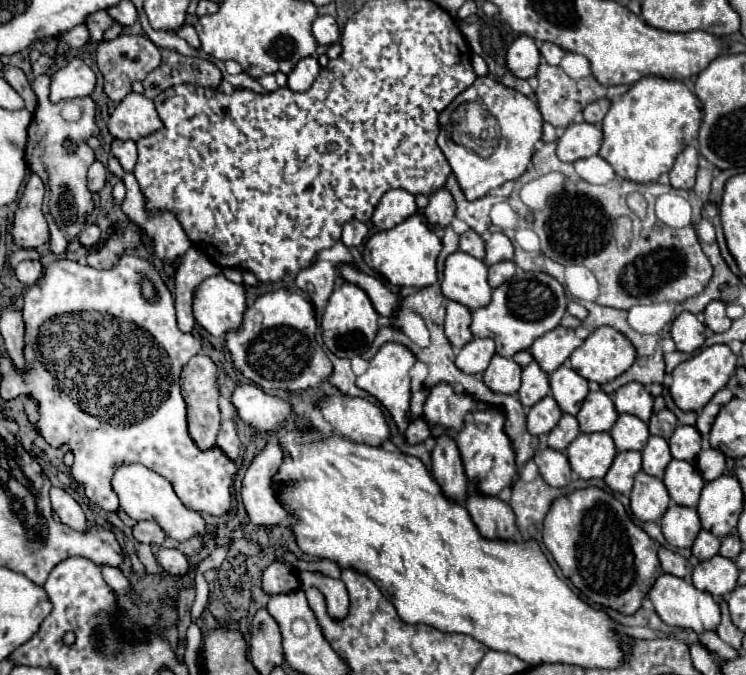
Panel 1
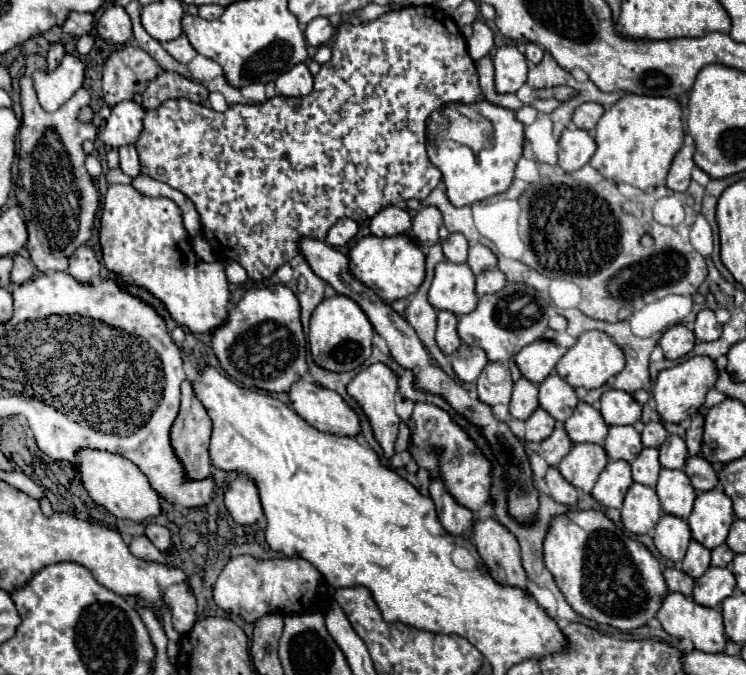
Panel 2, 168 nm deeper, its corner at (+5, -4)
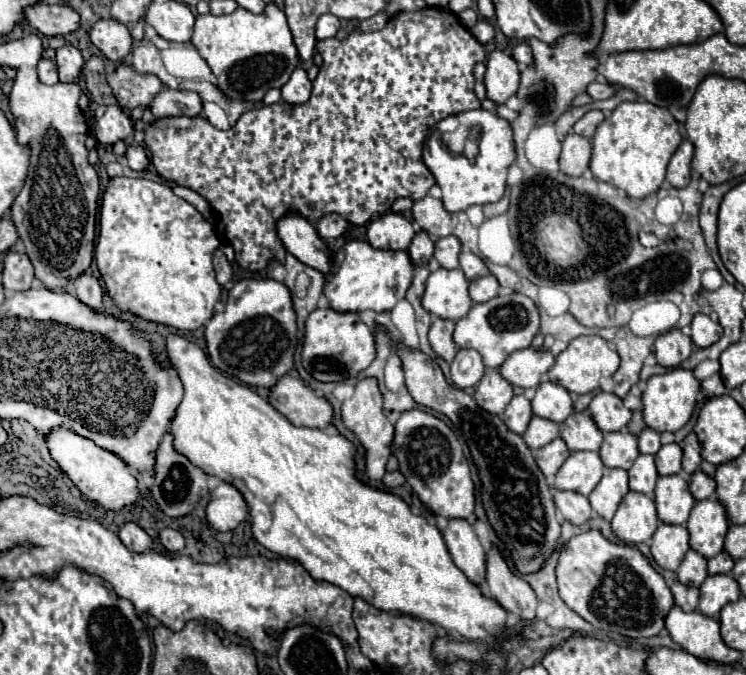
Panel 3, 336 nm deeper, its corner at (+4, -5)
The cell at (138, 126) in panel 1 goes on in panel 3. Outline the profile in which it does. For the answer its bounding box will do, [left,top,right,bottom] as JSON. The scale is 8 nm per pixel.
[94,105,134,145]

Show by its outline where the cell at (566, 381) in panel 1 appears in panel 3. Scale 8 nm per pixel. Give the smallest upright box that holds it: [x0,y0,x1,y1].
[530,381,574,423]

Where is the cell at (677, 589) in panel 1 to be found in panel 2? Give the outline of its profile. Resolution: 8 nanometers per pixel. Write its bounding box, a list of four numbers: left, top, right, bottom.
[657,592,725,652]

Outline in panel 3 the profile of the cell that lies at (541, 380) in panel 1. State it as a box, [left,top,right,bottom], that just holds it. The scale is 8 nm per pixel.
[502,395,532,435]

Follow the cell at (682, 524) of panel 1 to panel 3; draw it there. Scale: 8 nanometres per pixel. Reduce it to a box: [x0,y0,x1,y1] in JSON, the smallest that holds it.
[650,523,688,571]

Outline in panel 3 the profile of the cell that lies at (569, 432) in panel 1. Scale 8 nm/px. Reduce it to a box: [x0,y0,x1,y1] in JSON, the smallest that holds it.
[536,437,570,477]

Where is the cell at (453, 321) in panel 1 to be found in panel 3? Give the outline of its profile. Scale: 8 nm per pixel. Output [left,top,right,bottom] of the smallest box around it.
[428,319,458,363]

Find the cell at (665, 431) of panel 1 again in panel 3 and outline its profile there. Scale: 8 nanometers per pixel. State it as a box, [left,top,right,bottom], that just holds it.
[638,427,660,455]

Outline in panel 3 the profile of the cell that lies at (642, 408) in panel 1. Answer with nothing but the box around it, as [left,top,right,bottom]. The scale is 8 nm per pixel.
[588,393,632,431]

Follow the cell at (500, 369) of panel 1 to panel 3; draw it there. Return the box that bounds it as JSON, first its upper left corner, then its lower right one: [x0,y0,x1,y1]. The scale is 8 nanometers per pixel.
[474,371,514,415]

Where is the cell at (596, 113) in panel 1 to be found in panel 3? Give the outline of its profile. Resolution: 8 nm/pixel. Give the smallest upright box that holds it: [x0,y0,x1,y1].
[574,109,604,137]

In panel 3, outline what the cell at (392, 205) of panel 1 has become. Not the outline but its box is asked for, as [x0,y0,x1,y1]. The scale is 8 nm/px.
[368,213,414,251]

